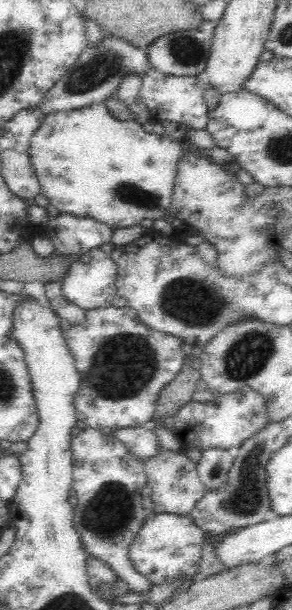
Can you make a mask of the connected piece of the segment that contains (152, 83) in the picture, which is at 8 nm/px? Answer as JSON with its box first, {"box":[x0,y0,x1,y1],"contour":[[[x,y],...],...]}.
{"box":[139,69,209,130],"contour":[[[150,69],[145,76],[142,76],[142,83],[139,96],[143,104],[150,112],[151,119],[155,122],[169,120],[169,122],[187,123],[195,130],[205,130],[209,122],[205,102],[205,92],[207,92],[208,82],[199,75],[187,76],[159,76]]]}

